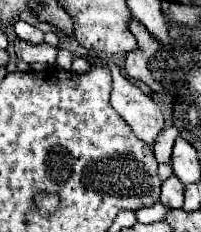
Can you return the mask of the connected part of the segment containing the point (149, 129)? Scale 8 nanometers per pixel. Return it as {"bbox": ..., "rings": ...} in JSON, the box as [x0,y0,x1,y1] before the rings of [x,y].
{"bbox":[107,63,165,145],"rings":[[[107,63],[113,75],[113,91],[111,105],[125,119],[131,131],[143,139],[147,145],[153,145],[159,131],[165,127],[163,111],[157,103],[153,103],[137,85],[133,85],[127,77],[119,73],[119,67]]]}

